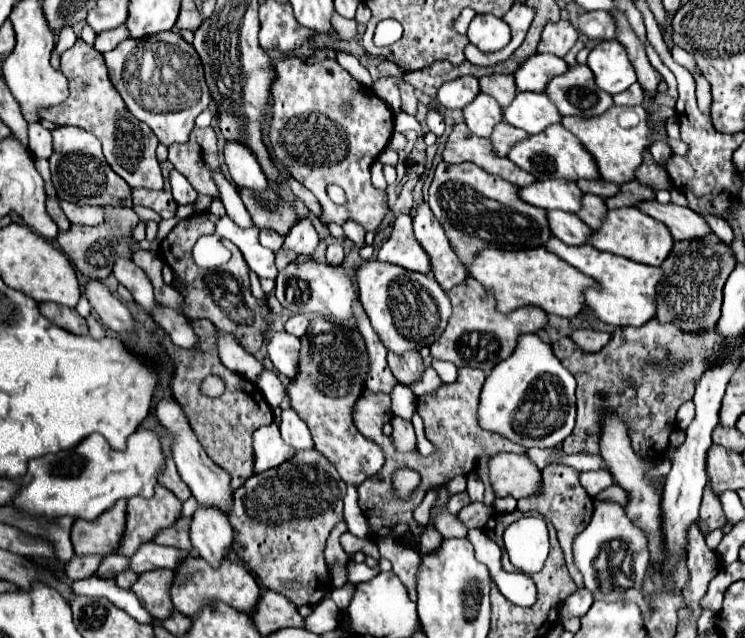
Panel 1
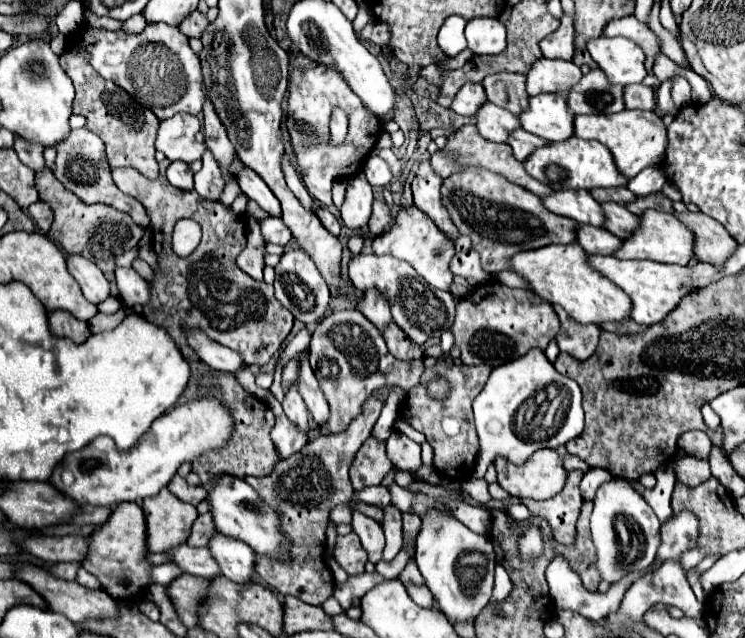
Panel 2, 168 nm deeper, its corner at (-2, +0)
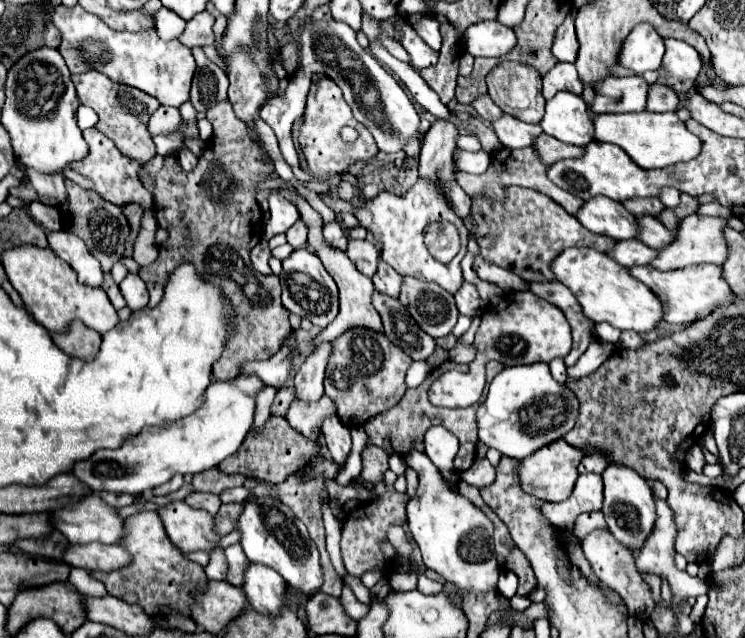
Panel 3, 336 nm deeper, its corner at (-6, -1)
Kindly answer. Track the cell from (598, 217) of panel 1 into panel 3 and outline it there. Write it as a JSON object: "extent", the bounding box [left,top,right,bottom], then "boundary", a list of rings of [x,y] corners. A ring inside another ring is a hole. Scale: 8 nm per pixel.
{"extent":[637,216,673,248],"boundary":[[[637,216],[639,222],[639,240],[649,248],[665,248],[673,240],[673,232],[667,230],[657,218],[653,216]]]}

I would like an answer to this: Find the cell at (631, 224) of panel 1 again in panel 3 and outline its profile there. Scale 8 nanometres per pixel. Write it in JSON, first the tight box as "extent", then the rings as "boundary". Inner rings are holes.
{"extent":[653,214,727,270],"boundary":[[[691,214],[681,220],[679,230],[675,230],[675,240],[659,250],[657,260],[653,266],[657,270],[675,270],[675,268],[685,268],[689,264],[717,264],[721,266],[723,260],[727,258],[727,242],[723,236],[723,228],[727,226],[727,218],[709,218],[701,214]]]}

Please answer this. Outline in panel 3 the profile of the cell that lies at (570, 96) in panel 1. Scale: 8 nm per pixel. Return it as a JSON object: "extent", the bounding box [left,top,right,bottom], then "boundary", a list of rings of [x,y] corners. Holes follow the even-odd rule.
{"extent":[591,76,649,114],"boundary":[[[609,76],[607,80],[595,86],[595,100],[591,110],[597,114],[603,112],[643,112],[647,104],[649,84],[643,76],[617,78]]]}

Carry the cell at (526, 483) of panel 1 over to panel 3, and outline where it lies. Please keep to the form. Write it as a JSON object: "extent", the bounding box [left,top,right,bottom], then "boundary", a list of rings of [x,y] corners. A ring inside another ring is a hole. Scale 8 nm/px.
{"extent":[519,440,585,502],"boundary":[[[555,440],[555,444],[547,444],[547,448],[539,448],[539,452],[533,452],[527,460],[521,462],[519,466],[519,476],[521,476],[521,486],[527,494],[533,494],[541,500],[547,502],[563,502],[571,496],[575,480],[579,476],[577,466],[583,460],[585,450],[575,448],[567,444],[565,440]]]}

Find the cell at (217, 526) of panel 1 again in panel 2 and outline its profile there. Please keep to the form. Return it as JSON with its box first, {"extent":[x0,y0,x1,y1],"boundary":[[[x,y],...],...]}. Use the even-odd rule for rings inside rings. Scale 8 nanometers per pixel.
{"extent":[207,533,255,583],"boundary":[[[213,533],[207,547],[217,561],[221,575],[235,583],[251,581],[255,571],[255,551],[251,551],[247,543],[239,543],[239,539],[231,539],[223,533]]]}

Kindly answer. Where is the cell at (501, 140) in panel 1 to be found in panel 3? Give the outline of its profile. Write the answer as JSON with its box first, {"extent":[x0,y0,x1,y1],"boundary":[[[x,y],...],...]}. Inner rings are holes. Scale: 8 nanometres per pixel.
{"extent":[535,136,583,164],"boundary":[[[539,136],[535,142],[535,150],[539,152],[543,164],[553,164],[555,160],[565,160],[565,158],[579,158],[583,156],[583,148],[581,146],[571,146],[565,142],[555,140],[553,136]]]}

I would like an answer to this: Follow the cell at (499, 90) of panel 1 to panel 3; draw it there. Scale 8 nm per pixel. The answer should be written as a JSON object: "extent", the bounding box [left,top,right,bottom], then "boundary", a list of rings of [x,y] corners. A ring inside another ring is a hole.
{"extent":[487,60,545,124],"boundary":[[[505,60],[487,74],[487,86],[489,86],[491,100],[505,114],[511,114],[511,116],[515,116],[523,122],[531,122],[531,124],[541,122],[541,118],[545,114],[545,98],[541,94],[541,74],[535,68],[531,68],[527,64]]]}

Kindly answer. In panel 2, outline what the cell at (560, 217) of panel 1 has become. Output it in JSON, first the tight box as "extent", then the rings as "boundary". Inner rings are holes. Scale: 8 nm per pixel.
{"extent":[575,225,621,255],"boundary":[[[577,225],[575,229],[577,243],[587,251],[587,253],[599,253],[599,255],[613,255],[613,251],[619,249],[621,239],[605,231],[603,227],[583,227]]]}

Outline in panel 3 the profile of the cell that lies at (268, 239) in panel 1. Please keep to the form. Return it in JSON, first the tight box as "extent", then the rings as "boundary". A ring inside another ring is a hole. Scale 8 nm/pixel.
{"extent":[287,220,307,248],"boundary":[[[297,220],[289,230],[287,230],[287,242],[293,246],[293,248],[303,248],[307,244],[307,226]]]}

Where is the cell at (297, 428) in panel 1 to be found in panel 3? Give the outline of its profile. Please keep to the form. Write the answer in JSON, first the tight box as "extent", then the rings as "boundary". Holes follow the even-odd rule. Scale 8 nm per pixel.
{"extent":[295,342,331,402],"boundary":[[[321,342],[301,364],[295,374],[297,398],[303,402],[315,402],[323,396],[323,378],[327,360],[331,356],[331,342]]]}

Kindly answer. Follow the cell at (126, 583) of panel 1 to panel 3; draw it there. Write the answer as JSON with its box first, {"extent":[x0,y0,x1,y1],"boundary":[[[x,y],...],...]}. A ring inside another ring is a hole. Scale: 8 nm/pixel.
{"extent":[205,548,227,580],"boundary":[[[215,548],[209,556],[209,564],[205,566],[205,572],[209,580],[225,580],[227,576],[227,560],[223,554],[223,548]]]}

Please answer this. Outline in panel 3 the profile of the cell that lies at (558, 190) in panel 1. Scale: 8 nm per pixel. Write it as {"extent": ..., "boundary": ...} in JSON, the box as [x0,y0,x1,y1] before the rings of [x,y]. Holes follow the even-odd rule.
{"extent":[577,196,637,240],"boundary":[[[595,196],[587,200],[583,208],[577,212],[577,220],[591,232],[609,236],[613,240],[629,240],[637,238],[635,216],[625,210],[621,202],[607,200],[603,196]]]}

